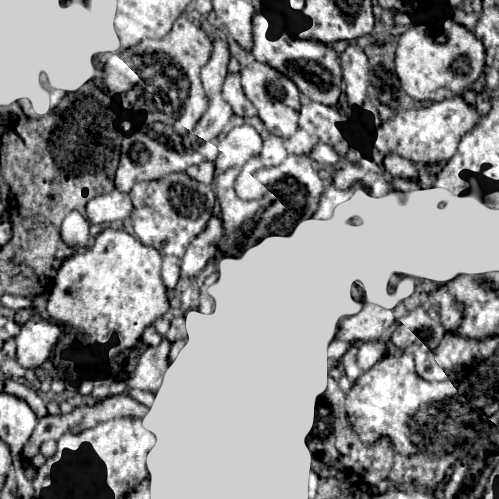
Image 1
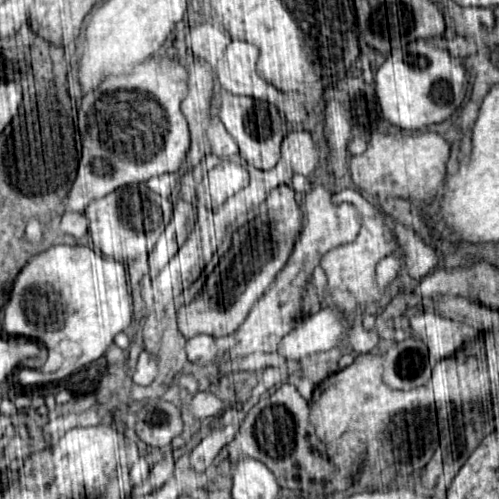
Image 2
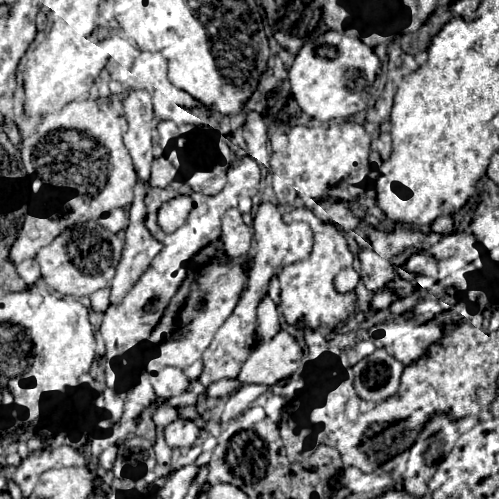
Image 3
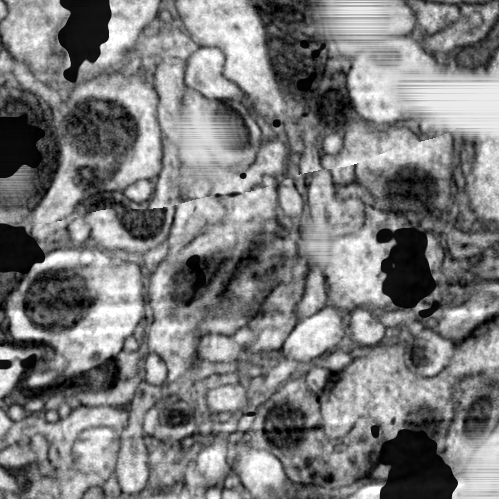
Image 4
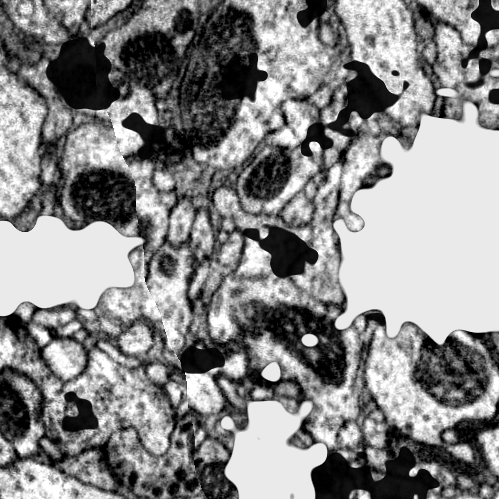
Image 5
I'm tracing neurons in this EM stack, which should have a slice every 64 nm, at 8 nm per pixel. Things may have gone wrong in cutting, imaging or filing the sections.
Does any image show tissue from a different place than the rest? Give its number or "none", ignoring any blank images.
none

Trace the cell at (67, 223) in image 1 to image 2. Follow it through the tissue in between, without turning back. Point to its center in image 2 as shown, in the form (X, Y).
(33, 230)

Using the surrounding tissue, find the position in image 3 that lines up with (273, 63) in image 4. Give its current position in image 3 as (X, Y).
(215, 63)

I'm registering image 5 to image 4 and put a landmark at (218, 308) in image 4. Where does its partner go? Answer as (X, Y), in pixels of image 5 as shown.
(292, 369)

